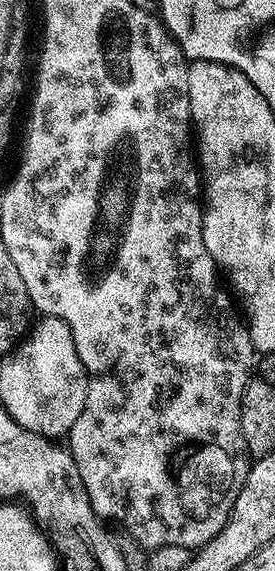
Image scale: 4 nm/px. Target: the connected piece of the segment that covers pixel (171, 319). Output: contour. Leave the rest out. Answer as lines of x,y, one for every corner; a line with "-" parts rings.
164,93
164,97
150,99
132,97
132,105
120,105
120,129
112,129
112,125
108,125
108,133
116,133
116,137
108,137
104,145
100,145
100,141
92,141
92,125
96,125
96,121
80,117
80,165
88,170
90,179
108,181
106,195
98,193
96,183
91,180
87,182
87,192
95,195
84,212
84,223
90,231
84,234
84,242
76,246
67,244
60,247
64,249
64,257
76,257
76,261
80,261
82,257
83,264
64,265
63,269
40,269
40,273
32,271
25,276
26,288
33,306
37,310
41,309
39,312
43,316
62,319
62,323
70,327
70,335
74,335
74,356
80,360
79,368
88,372
86,403
82,407
82,415
74,417
74,427
67,430
66,448
78,467
78,475
82,475
86,495
94,511
105,523
117,521
138,544
145,545
145,550
173,545
195,551
210,543
210,539
214,539
214,535
218,535
218,531
226,527
228,516
234,507
234,499
238,499
238,491
242,491
242,483
248,474
250,454
240,426
240,404
244,388
254,377
252,340
245,318
228,298
229,290
220,286
222,277
216,260
212,258
210,251
206,251
206,243
202,239
202,174
194,156
190,95
180,97
180,93

